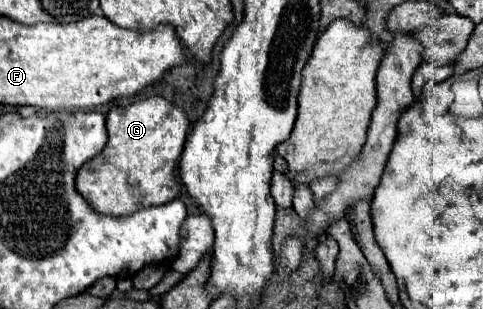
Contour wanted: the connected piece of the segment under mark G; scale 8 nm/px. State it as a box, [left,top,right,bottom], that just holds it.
[76,96,190,216]

